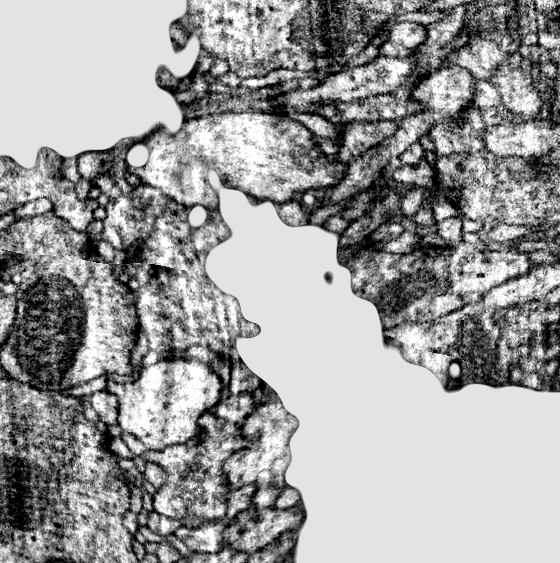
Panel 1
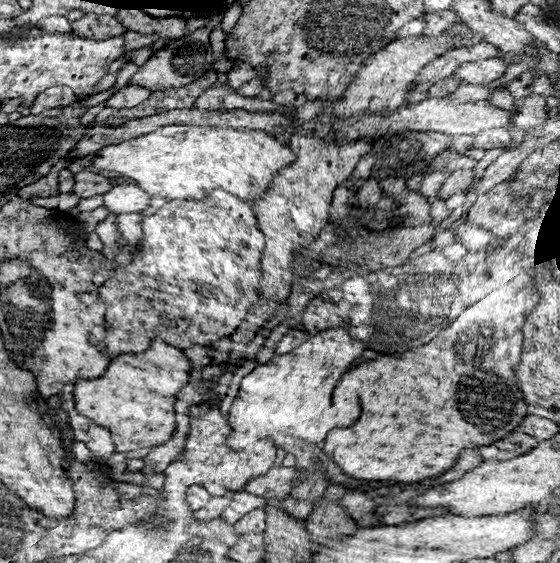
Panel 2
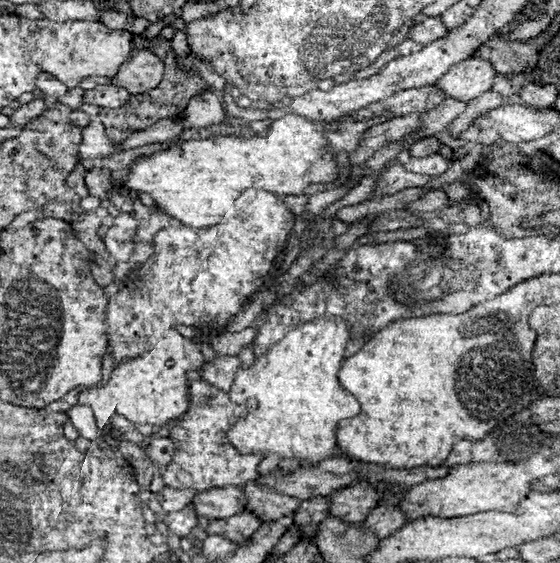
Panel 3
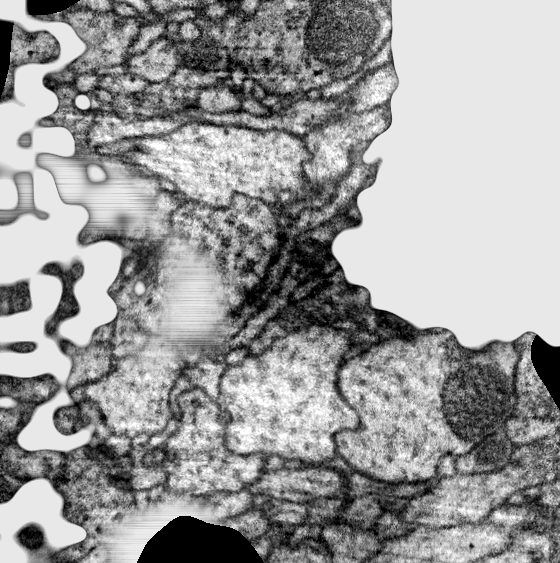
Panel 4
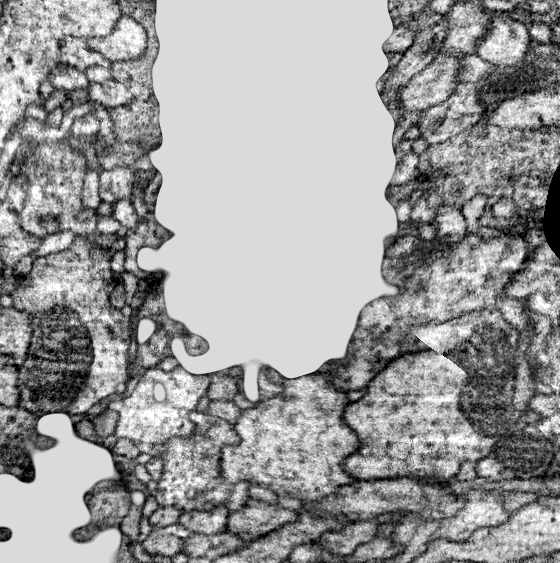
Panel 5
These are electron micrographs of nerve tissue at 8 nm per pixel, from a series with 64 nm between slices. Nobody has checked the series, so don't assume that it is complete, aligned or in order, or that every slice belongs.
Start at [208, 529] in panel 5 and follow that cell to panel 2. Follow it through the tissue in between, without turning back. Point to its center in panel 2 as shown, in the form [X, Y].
[242, 504]

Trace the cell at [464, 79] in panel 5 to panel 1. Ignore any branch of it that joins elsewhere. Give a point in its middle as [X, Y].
[486, 95]

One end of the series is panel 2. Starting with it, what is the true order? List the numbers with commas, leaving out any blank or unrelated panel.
2, 4, 3, 1, 5

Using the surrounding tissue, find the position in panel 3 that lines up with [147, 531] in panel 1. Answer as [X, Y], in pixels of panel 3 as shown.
[157, 509]

